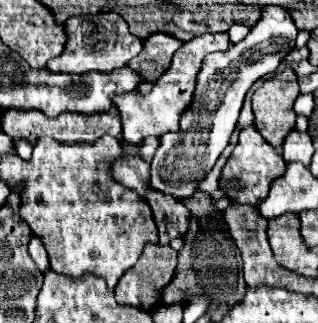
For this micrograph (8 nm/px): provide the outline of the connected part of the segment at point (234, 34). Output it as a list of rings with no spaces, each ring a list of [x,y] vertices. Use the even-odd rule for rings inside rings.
[[[234,24],[231,26],[231,28],[228,30],[230,42],[232,44],[236,44],[240,41],[242,41],[247,34],[249,33],[250,29],[245,26],[244,24]]]

